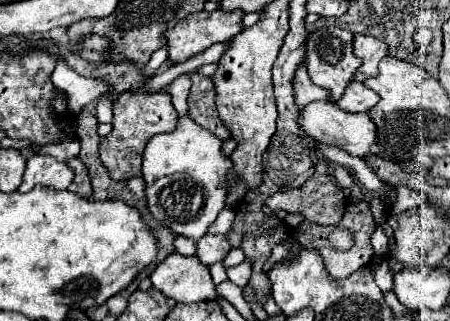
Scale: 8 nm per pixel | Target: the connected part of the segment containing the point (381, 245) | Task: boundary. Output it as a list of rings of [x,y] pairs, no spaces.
[[[377,227],[377,231],[373,233],[373,237],[371,237],[371,245],[373,245],[375,257],[383,257],[383,255],[387,253],[387,237],[385,237],[385,233],[381,231],[381,227]]]

